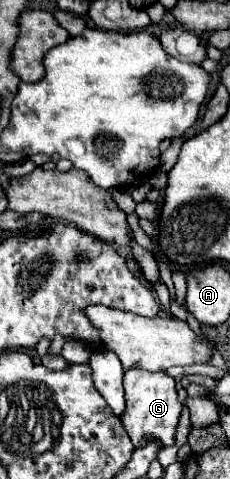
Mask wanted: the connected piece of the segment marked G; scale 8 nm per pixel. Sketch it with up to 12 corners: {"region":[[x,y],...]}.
{"region":[[132,368],[120,416],[136,448],[176,444],[182,402],[166,372]]}

